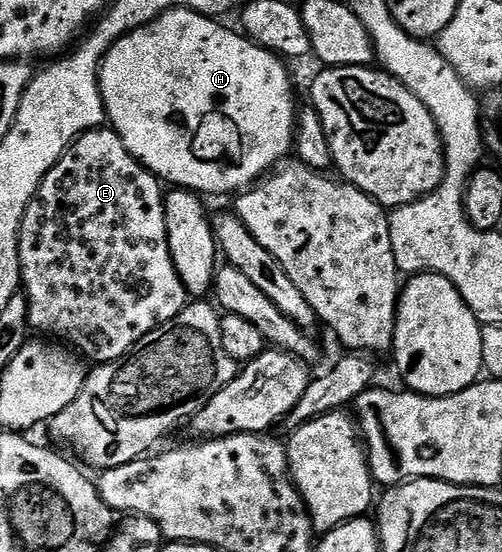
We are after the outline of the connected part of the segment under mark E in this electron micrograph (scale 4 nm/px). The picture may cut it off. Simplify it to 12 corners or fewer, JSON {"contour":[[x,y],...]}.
{"contour":[[101,126],[20,223],[29,329],[101,365],[189,303],[166,192]]}

